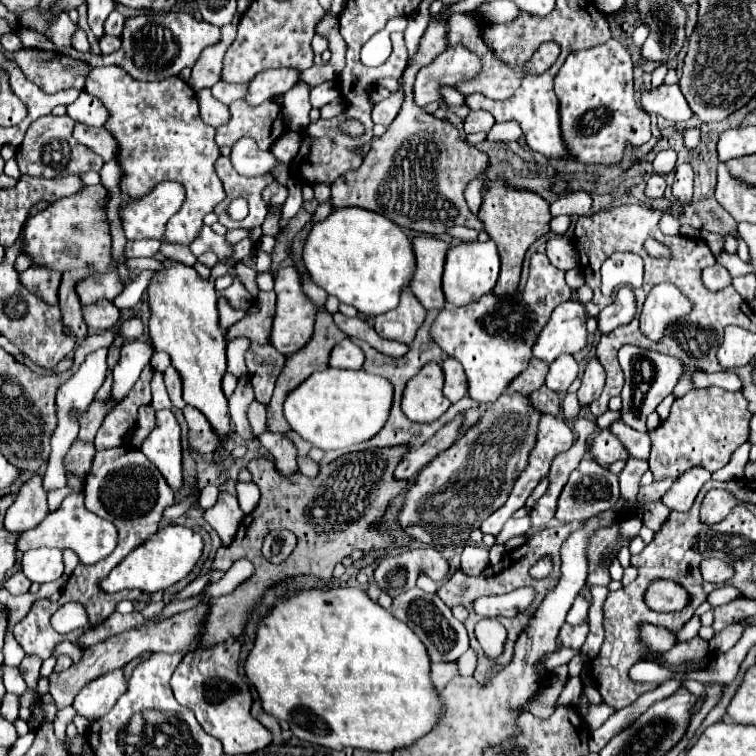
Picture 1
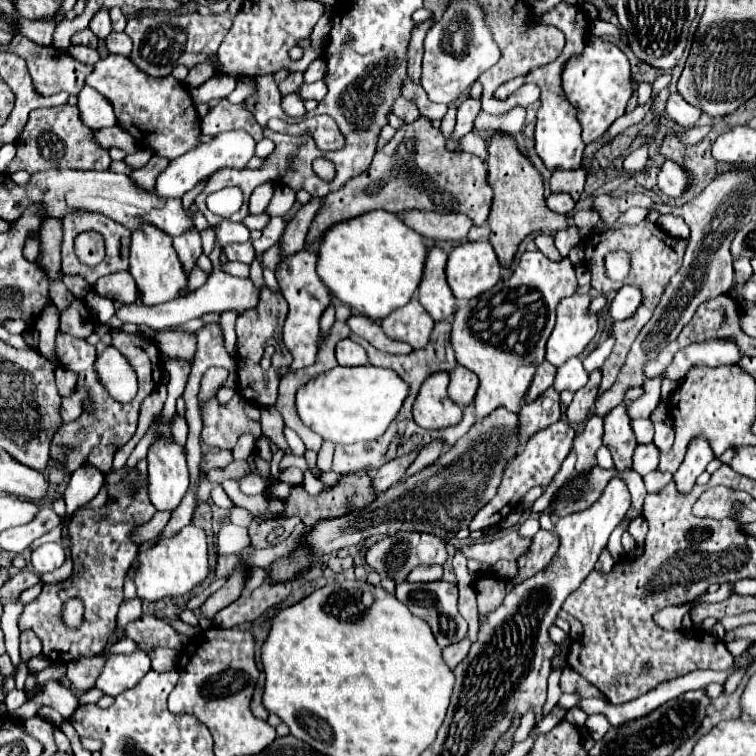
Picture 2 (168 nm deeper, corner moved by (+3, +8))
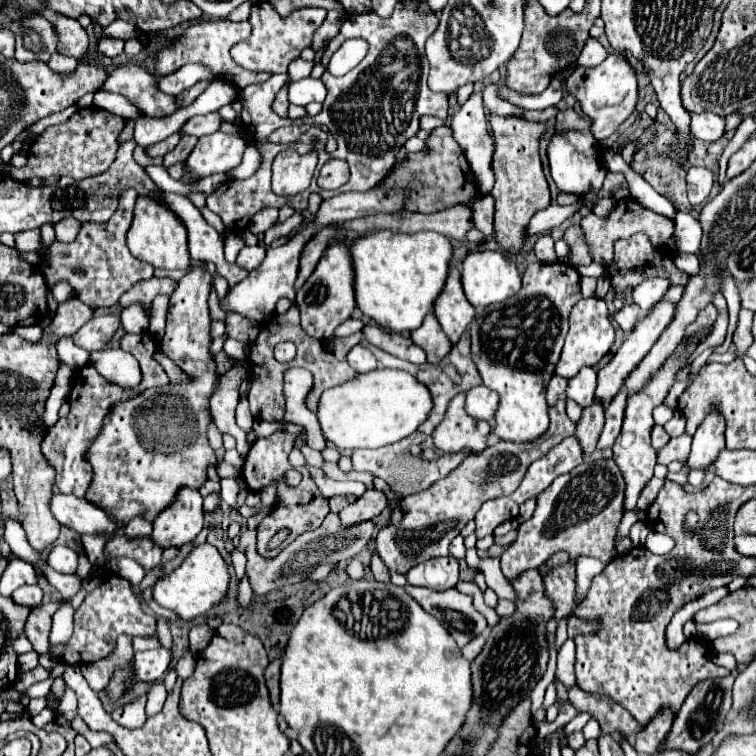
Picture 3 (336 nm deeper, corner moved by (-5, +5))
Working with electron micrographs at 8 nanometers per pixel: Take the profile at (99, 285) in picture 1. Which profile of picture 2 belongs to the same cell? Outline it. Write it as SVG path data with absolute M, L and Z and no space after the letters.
M114 272L114 274L98 278L94 290L100 296L110 298L118 304L132 304L140 298L140 292L136 290L136 282L134 282L132 274L128 274L128 272Z

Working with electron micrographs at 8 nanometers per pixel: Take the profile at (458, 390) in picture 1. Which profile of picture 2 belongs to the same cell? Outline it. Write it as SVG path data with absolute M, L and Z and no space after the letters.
M458 366L456 370L450 372L450 386L448 394L458 406L468 406L474 402L478 390L478 378L474 372L470 372L464 366Z

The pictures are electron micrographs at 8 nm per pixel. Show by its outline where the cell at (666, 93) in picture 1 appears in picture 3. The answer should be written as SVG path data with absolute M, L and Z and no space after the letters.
M690 113L690 131L696 139L718 141L724 135L724 117L714 113Z

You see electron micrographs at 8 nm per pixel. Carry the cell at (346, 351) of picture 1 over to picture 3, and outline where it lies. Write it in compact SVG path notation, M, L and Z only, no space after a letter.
M356 345L350 349L348 353L348 363L350 367L356 371L356 373L368 373L372 369L378 367L378 361L376 357L370 353L370 349L362 347L362 345Z

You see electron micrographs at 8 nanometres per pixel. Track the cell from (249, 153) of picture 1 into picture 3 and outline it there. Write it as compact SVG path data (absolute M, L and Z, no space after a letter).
M212 133L200 137L196 147L192 149L190 157L184 161L184 177L182 183L190 179L210 177L214 173L228 173L242 163L246 143L240 137L232 137L226 133Z

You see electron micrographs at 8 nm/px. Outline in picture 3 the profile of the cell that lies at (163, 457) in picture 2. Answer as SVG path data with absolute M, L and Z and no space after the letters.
M180 487L172 505L162 509L154 519L152 537L160 547L182 547L196 539L204 525L202 495L198 489Z

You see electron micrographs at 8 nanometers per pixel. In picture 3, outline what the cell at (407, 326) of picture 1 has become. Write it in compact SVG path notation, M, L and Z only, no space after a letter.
M428 313L424 317L424 323L418 329L410 331L410 339L416 341L416 345L426 351L430 363L440 361L448 353L448 349L452 347L450 339L444 335L444 331L442 331L438 319L434 317L434 313Z

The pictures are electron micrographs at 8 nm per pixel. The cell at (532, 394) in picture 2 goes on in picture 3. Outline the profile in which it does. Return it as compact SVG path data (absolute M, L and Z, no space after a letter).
M552 375L550 383L548 383L548 389L546 389L546 403L548 403L548 405L554 405L558 399L564 399L564 397L566 397L566 393L564 393L566 383L568 383L568 381L566 381L564 377Z

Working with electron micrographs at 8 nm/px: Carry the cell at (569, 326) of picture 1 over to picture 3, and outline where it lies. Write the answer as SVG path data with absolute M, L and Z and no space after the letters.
M600 297L580 299L570 313L570 331L566 335L566 343L560 353L560 361L556 365L556 373L560 373L560 377L566 379L574 377L580 371L580 367L596 365L610 351L612 343L614 343L614 327L608 315L606 301Z

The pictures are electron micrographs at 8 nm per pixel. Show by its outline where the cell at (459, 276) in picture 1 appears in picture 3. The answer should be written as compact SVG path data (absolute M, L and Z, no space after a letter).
M472 251L462 261L462 287L466 293L466 299L474 307L484 307L490 303L500 303L508 297L512 297L522 285L522 277L516 269L516 265L504 257L500 251Z

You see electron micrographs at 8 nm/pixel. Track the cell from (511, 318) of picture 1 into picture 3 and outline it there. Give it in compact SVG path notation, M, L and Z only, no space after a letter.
M530 263L522 275L522 287L516 297L508 301L480 307L476 317L470 323L470 339L472 339L472 361L478 367L482 383L494 389L500 395L500 403L496 409L494 433L506 441L534 441L548 429L548 405L546 405L546 385L548 377L552 377L554 367L558 363L564 337L568 333L568 315L576 301L582 299L580 293L580 275L572 265L564 263Z

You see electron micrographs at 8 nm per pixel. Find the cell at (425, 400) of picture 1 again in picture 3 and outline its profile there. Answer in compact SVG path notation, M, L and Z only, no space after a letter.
M458 393L446 413L442 423L432 431L434 445L446 453L456 453L462 449L472 449L480 453L486 449L486 435L490 433L490 425L486 421L472 419L464 411L464 393Z

